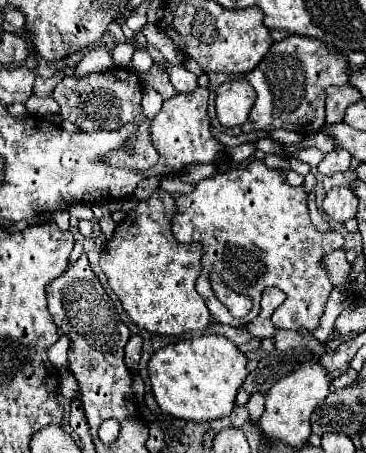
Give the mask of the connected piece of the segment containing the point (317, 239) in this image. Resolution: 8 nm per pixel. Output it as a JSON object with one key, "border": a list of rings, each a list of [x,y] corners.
{"border":[[[255,159],[245,169],[231,169],[227,173],[215,175],[211,179],[203,179],[195,185],[189,195],[177,197],[177,215],[173,219],[173,235],[180,243],[203,243],[203,275],[215,271],[227,287],[235,293],[245,295],[253,301],[253,309],[243,319],[235,319],[231,315],[215,315],[215,319],[223,325],[241,327],[247,325],[259,313],[261,293],[267,287],[281,289],[287,299],[281,307],[273,313],[271,321],[277,329],[295,329],[301,327],[317,329],[319,321],[325,313],[327,299],[333,291],[333,285],[327,273],[321,267],[321,257],[335,249],[343,249],[343,235],[341,233],[319,233],[309,219],[307,211],[307,193],[303,187],[291,187],[285,177],[277,169],[269,169],[263,161]]]}

